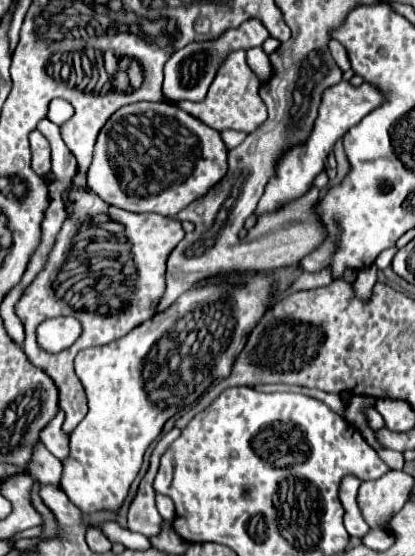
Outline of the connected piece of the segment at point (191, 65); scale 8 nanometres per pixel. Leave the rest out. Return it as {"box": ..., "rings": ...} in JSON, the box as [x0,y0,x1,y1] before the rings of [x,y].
{"box":[163,20,269,102],"rings":[[[259,20],[243,22],[243,26],[227,30],[219,38],[211,42],[191,42],[185,48],[177,50],[165,64],[165,82],[163,82],[163,96],[171,102],[181,102],[181,100],[191,100],[191,102],[201,102],[207,94],[209,84],[213,82],[219,66],[231,52],[237,50],[249,50],[255,46],[263,46],[263,42],[269,38],[267,28]]]}

